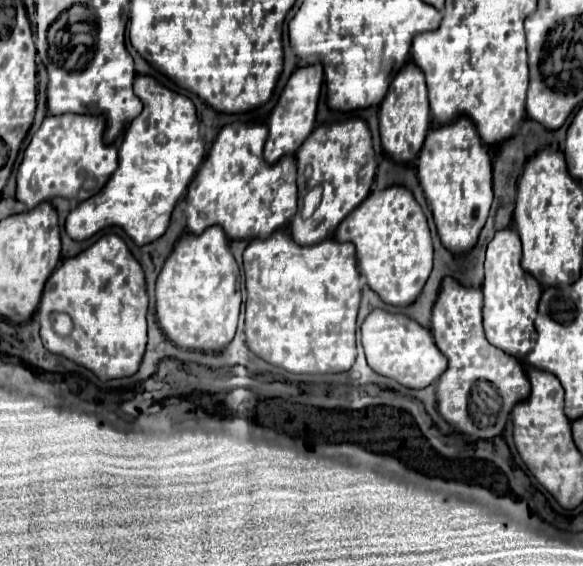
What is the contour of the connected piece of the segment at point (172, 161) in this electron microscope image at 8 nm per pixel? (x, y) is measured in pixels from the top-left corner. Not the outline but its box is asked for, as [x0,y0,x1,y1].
[66,76,204,246]

